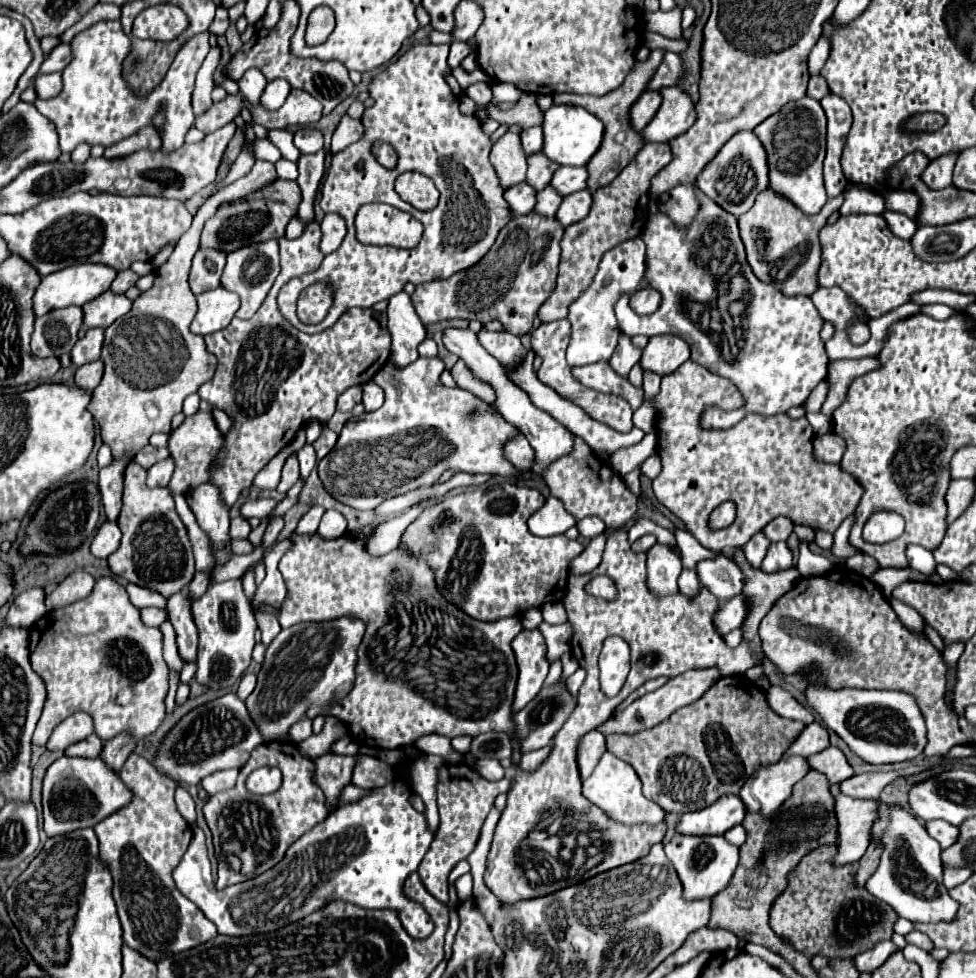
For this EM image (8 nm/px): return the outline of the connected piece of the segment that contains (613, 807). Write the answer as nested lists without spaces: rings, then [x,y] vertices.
[[[612,753],[602,755],[594,773],[584,781],[582,795],[590,799],[590,803],[594,803],[598,809],[602,809],[608,815],[608,819],[614,819],[616,823],[622,823],[622,825],[641,823],[656,825],[664,818],[663,809],[642,795],[642,783],[636,771],[626,761],[618,759]]]

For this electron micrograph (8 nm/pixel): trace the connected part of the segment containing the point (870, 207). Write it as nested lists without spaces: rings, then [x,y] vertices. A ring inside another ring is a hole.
[[[852,187],[846,193],[846,201],[840,207],[840,215],[852,215],[852,213],[882,213],[884,211],[884,199],[872,191],[856,189]]]

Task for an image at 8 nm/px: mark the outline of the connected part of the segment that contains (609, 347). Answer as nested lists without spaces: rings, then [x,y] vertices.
[[[640,237],[628,239],[620,243],[618,247],[606,251],[606,255],[600,261],[598,273],[594,275],[592,285],[578,297],[574,303],[570,303],[568,311],[568,321],[572,325],[572,335],[570,335],[570,345],[566,351],[566,359],[570,367],[574,365],[590,365],[598,363],[602,359],[610,359],[618,345],[620,337],[620,327],[614,315],[614,305],[620,299],[622,293],[634,293],[644,277],[646,271],[646,245]]]

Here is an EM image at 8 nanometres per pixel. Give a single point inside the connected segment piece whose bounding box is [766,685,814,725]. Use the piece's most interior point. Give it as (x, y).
(781, 701)

